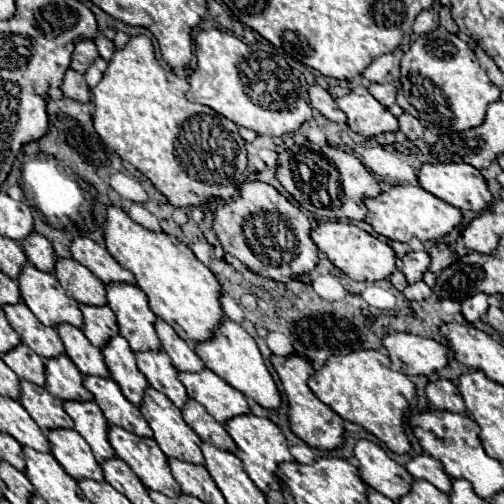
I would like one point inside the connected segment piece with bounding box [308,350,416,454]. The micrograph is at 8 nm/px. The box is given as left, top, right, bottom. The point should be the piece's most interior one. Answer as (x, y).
(361, 388)

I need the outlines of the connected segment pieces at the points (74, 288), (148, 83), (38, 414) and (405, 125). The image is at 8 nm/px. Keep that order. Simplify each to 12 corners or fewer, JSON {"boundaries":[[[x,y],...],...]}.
{"boundaries":[[[58,258],[54,276],[76,302],[106,304],[104,282],[72,258]],[[148,36],[92,88],[98,136],[176,208],[232,198],[238,126]],[[20,380],[20,404],[42,430],[72,428],[62,400]],[[406,112],[398,118],[400,130],[408,140],[424,136],[422,126]]]}

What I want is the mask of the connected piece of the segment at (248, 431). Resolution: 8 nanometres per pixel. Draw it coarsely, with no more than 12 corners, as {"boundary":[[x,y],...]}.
{"boundary":[[268,418],[224,424],[244,472],[262,490],[280,490],[276,468],[292,462]]}

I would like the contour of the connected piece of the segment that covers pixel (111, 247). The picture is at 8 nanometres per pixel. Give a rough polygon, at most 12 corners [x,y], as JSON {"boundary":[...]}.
{"boundary":[[106,208],[104,242],[152,312],[202,342],[220,282],[188,246]]}

